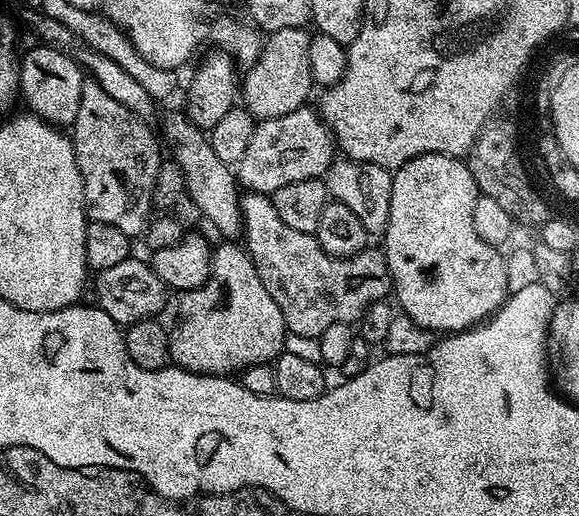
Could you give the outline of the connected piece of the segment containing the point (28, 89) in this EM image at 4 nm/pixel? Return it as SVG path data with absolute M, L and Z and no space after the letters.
M39 44L21 55L20 98L27 102L29 113L38 115L51 126L73 127L76 112L80 112L80 96L84 70L77 59L54 44Z

